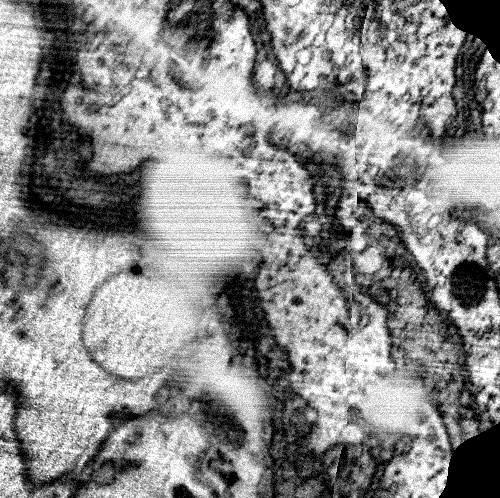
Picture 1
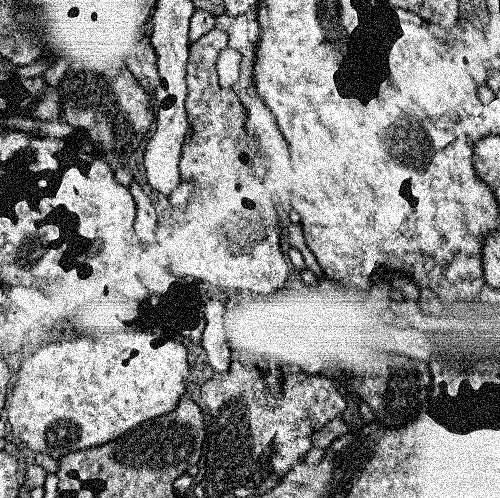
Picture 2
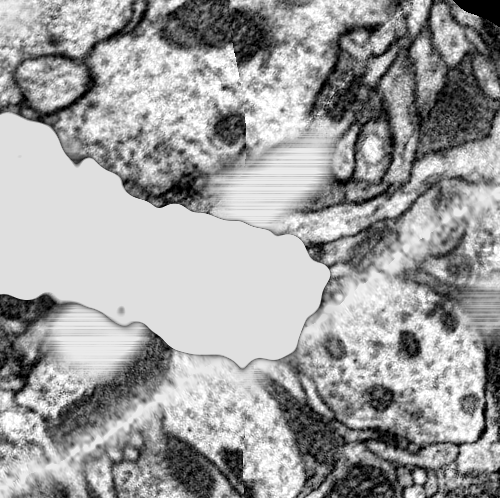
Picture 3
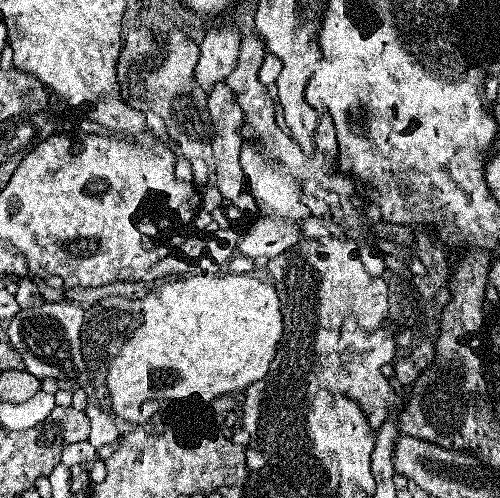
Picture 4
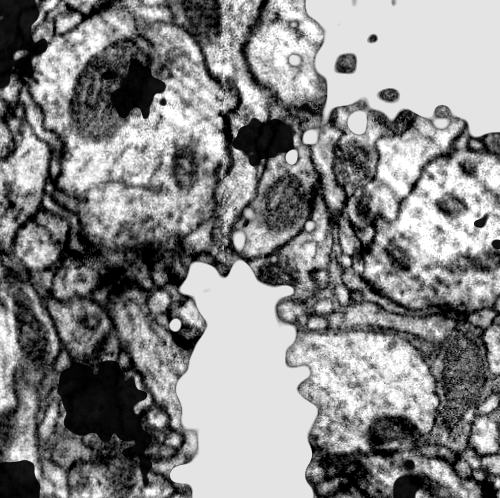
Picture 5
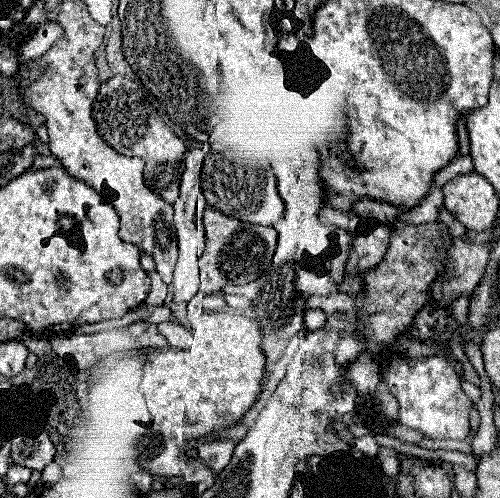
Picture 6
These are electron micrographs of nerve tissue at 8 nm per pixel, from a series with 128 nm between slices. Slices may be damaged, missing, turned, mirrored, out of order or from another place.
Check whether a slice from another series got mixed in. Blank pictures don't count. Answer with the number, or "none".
1

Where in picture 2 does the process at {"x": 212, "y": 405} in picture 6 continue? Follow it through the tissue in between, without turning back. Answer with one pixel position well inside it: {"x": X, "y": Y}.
{"x": 75, "y": 395}

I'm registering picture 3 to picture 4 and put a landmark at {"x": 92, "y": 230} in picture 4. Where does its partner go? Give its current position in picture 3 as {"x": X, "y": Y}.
{"x": 388, "y": 383}

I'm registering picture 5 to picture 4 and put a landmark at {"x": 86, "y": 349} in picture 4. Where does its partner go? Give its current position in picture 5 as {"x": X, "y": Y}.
{"x": 471, "y": 364}

